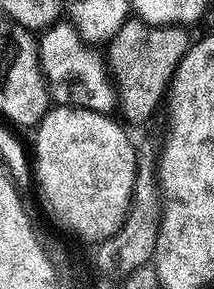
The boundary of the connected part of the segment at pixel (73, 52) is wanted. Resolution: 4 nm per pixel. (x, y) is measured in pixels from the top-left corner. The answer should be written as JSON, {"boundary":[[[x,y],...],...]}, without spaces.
{"boundary":[[[58,22],[44,29],[39,40],[41,65],[45,71],[51,96],[57,104],[68,104],[74,108],[86,108],[92,112],[112,113],[115,108],[115,89],[109,75],[107,60],[96,47],[85,44],[83,38],[68,22]]]}

